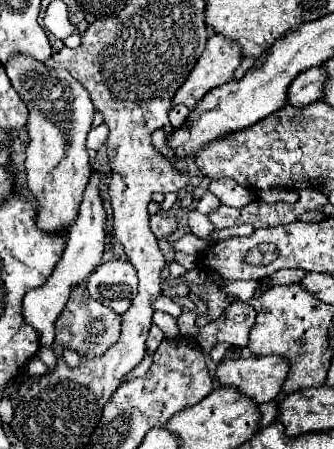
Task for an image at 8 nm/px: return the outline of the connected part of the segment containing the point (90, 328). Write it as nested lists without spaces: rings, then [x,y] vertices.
[[[81,285],[71,289],[71,295],[67,299],[65,309],[57,317],[55,323],[55,343],[63,349],[77,351],[85,359],[95,359],[99,355],[105,355],[105,349],[115,345],[121,335],[121,315],[115,313],[111,307],[105,307],[103,303],[95,301],[89,291]]]

